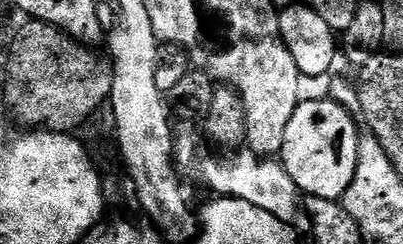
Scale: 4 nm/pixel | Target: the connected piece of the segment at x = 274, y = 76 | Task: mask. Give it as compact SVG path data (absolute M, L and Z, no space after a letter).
M268 37L268 41L264 41L264 65L248 63L240 67L236 75L240 75L240 85L234 86L234 90L244 101L246 114L245 146L259 157L281 156L284 132L288 130L288 121L292 121L292 113L296 113L300 102L300 76L296 61L292 61L292 53Z

